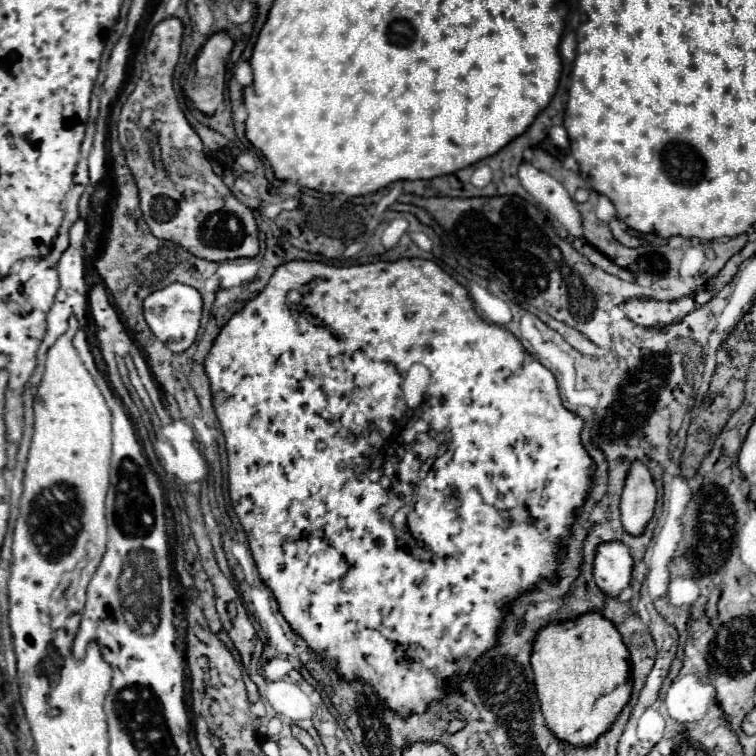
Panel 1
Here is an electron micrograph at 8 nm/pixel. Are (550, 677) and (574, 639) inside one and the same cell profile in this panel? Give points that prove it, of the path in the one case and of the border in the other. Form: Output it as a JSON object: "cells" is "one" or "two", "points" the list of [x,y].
{"cells":"one","points":[[561,661]]}

